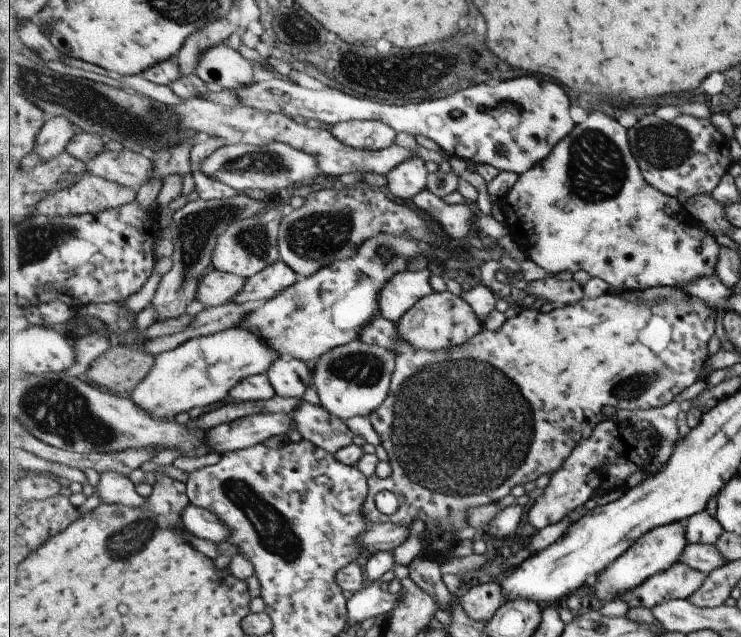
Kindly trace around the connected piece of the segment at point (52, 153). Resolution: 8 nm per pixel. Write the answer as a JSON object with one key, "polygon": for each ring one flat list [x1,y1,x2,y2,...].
{"polygon":[[65,116,49,117,42,132,39,132,33,153,35,152,42,162,58,158,66,152,77,130]]}

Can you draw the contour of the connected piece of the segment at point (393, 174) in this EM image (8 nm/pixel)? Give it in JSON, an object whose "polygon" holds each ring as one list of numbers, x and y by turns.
{"polygon":[[411,158,389,172,386,189,391,191,395,198,413,200,417,194,428,188,429,175,421,158]]}

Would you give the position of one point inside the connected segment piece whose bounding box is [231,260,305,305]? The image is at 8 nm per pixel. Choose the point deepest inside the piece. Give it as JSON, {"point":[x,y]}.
{"point":[275,278]}

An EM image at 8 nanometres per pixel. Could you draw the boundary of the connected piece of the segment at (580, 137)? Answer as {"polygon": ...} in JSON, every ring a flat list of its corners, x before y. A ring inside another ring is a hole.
{"polygon":[[593,112,587,120,573,128,573,132,542,162,533,167,529,172,519,175,515,188,509,192,509,196,502,199,505,208,505,221,510,228,510,236,526,255,526,258,534,261,549,274,557,274,563,271,570,271,572,274,578,271,586,271,591,277,598,277,610,287,617,287,619,290,645,291,652,287,679,287,685,283,699,279,703,276,717,275,718,259,721,245,715,242,715,236,707,234,707,228,692,216,684,205,685,200,663,194,658,188,650,183,643,176,638,160,635,158,630,147,630,140,627,138,627,130,611,116,603,112]]}

